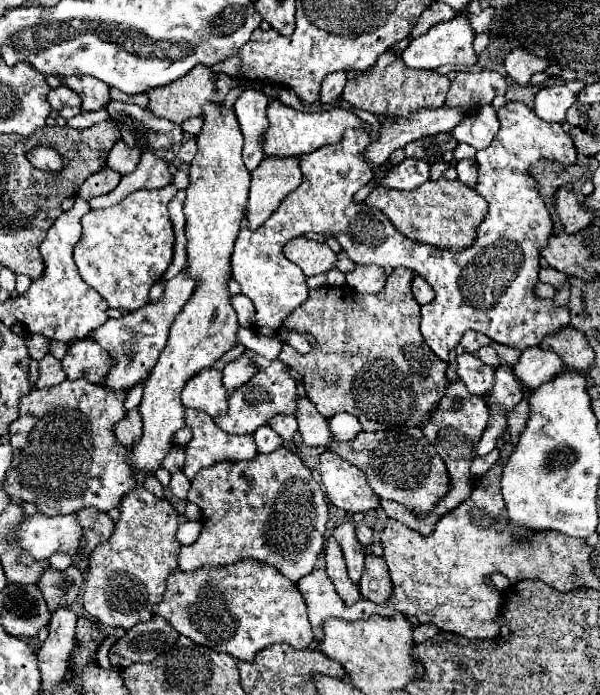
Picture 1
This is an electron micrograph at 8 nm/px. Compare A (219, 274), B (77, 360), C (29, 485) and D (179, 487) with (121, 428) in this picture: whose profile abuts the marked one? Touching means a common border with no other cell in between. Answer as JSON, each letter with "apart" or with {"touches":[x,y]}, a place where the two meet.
{"A":{"touches":[141,428]},"B":"apart","C":{"touches":[114,433]},"D":"apart"}

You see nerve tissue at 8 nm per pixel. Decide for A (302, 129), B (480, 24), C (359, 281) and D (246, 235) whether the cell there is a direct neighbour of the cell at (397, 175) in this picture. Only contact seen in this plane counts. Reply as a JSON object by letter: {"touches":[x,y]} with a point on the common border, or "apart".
{"A":"apart","B":"apart","C":"apart","D":{"touches":[360,189]}}

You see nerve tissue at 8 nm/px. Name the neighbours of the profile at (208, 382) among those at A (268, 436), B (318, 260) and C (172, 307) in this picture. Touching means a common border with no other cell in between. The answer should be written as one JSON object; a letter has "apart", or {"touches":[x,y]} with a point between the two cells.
{"A":"apart","B":"apart","C":"apart"}

